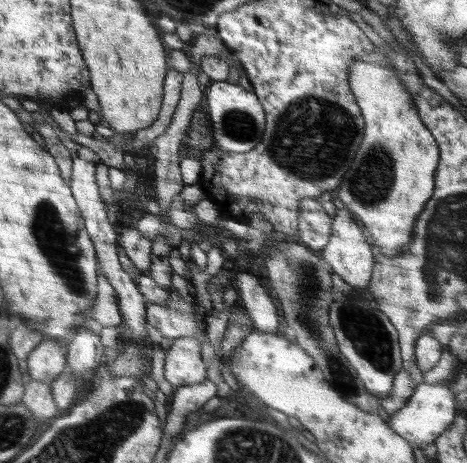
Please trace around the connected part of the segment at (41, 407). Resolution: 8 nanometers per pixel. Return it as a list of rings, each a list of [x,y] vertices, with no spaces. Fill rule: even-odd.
[[[33,380],[25,385],[24,395],[21,398],[21,402],[32,410],[33,416],[42,419],[45,424],[59,415],[52,392],[52,385]]]

